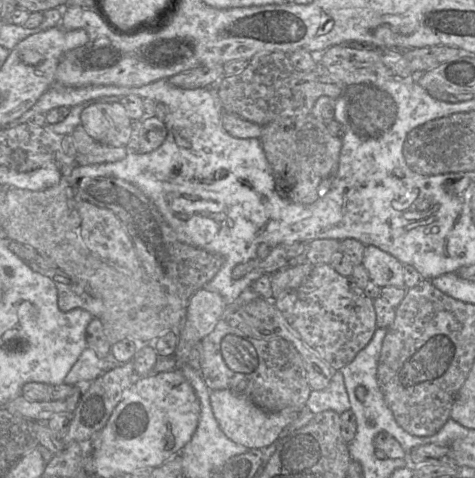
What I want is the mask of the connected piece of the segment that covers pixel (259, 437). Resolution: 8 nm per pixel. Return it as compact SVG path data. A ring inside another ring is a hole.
M212 390L210 392L211 408L221 430L237 444L247 448L265 448L279 438L285 427L299 415L299 411L285 408L279 412L267 412L254 404L245 395L231 390Z

